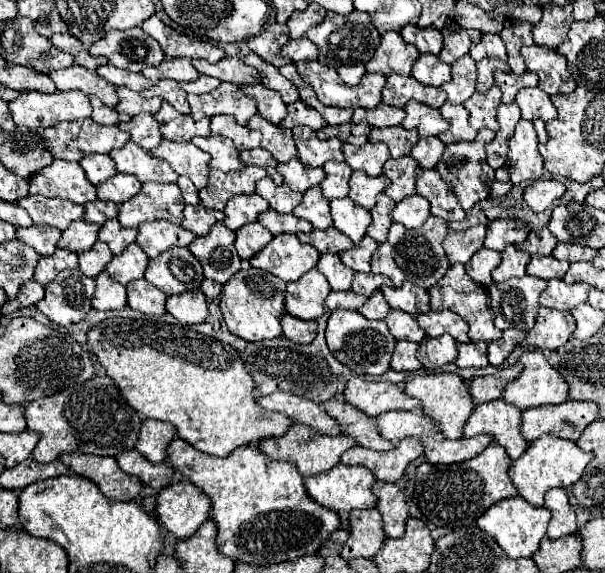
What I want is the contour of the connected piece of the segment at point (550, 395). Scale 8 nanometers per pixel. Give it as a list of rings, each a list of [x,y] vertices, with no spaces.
[[[526,351],[520,357],[524,369],[502,391],[502,401],[516,405],[518,409],[556,405],[566,401],[568,385],[564,377],[546,361],[540,351]]]

